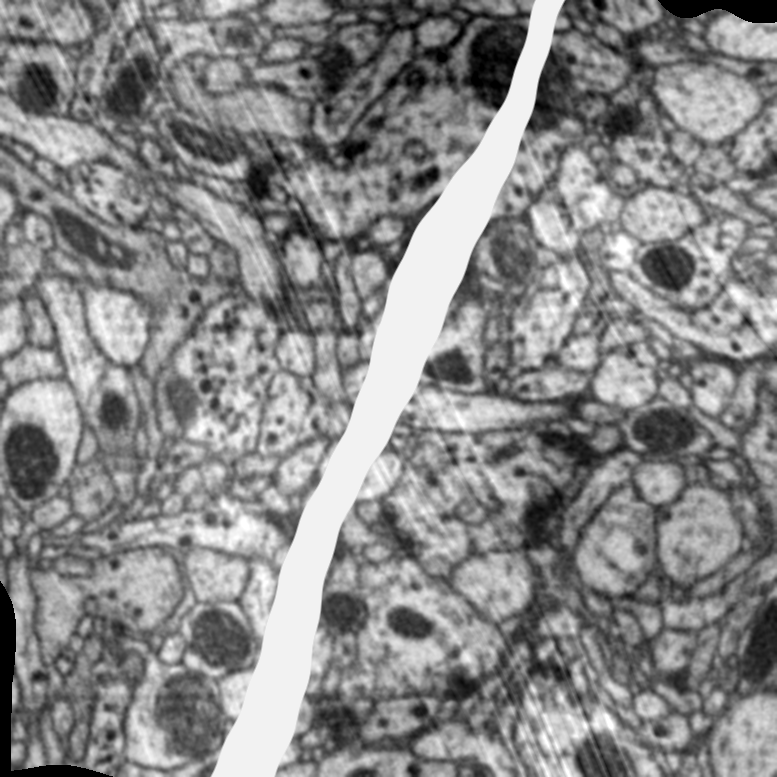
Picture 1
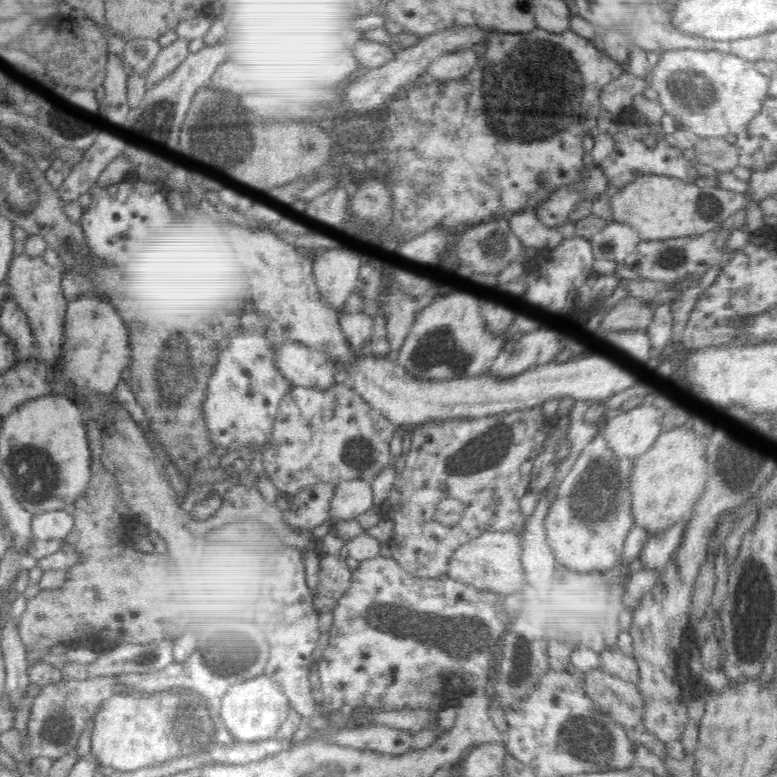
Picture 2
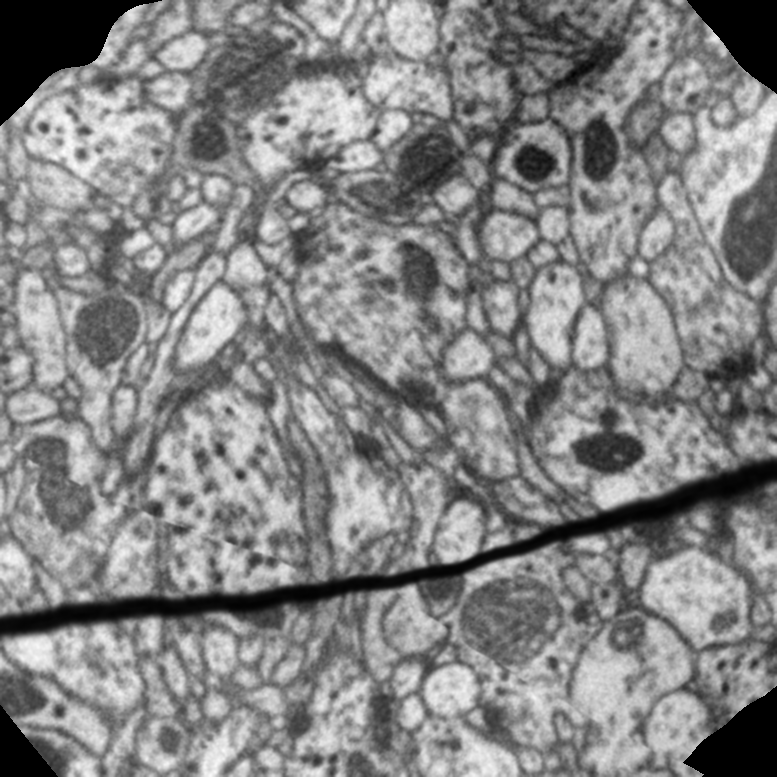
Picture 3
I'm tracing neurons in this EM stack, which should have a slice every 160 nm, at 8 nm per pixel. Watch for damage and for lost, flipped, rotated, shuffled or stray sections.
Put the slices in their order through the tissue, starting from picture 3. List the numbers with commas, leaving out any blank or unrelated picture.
3, 1, 2

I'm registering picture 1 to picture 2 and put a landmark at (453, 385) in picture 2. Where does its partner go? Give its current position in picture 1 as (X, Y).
(464, 407)

